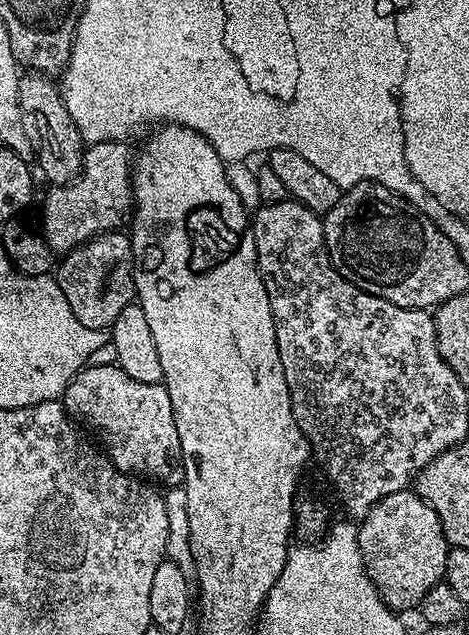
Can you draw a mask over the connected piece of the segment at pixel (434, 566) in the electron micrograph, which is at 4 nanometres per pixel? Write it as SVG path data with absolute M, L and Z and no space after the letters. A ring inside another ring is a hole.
M404 488L380 499L380 503L369 509L365 517L357 522L357 526L360 555L366 564L366 574L372 579L386 606L395 611L417 610L424 595L428 595L428 591L432 591L432 587L436 587L445 578L446 560L451 550L436 511L417 492Z

